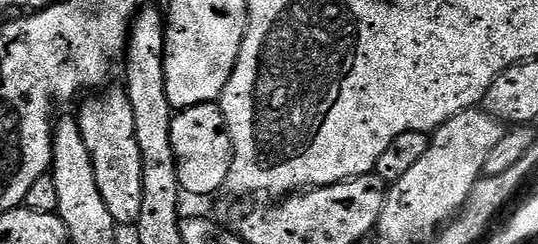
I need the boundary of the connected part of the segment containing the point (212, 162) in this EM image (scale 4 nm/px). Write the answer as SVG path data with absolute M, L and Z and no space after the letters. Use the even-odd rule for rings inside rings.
M218 105L190 106L171 119L171 143L177 164L179 185L191 194L215 194L227 185L231 167L231 137Z

